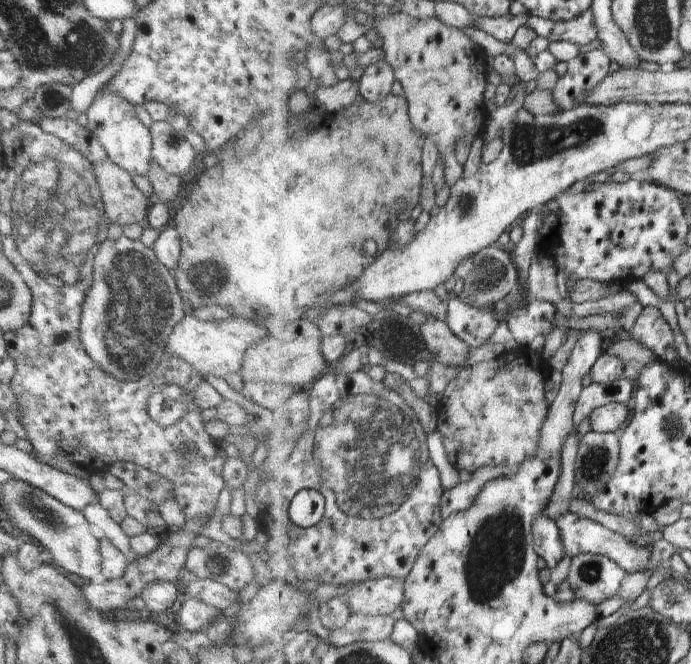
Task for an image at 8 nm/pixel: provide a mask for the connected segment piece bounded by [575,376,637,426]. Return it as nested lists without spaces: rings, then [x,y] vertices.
[[[627,377],[613,383],[592,383],[583,390],[577,404],[575,421],[580,426],[588,416],[604,404],[630,402],[636,394],[637,384]]]

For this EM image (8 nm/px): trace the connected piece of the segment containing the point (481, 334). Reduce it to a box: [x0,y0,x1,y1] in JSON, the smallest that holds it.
[447,295,501,350]

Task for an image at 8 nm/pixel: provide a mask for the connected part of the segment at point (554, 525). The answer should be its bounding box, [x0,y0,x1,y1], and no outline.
[535,514,565,569]

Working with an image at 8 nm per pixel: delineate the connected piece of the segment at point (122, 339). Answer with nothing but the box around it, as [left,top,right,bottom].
[79,234,186,380]

